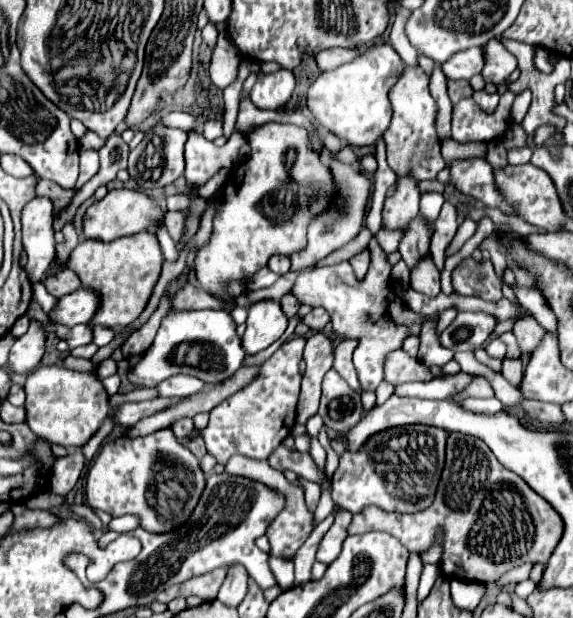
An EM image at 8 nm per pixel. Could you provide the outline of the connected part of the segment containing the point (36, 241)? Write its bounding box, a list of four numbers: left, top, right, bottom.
[22,196,54,282]

